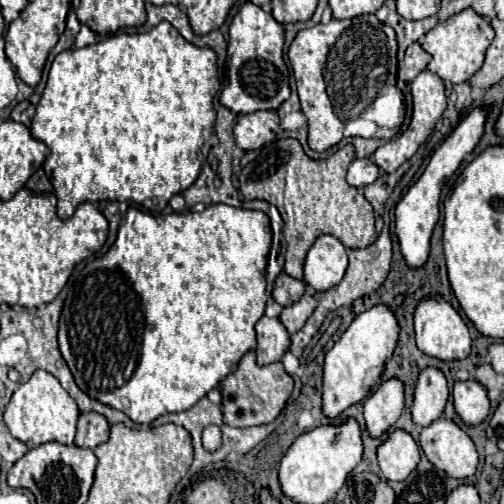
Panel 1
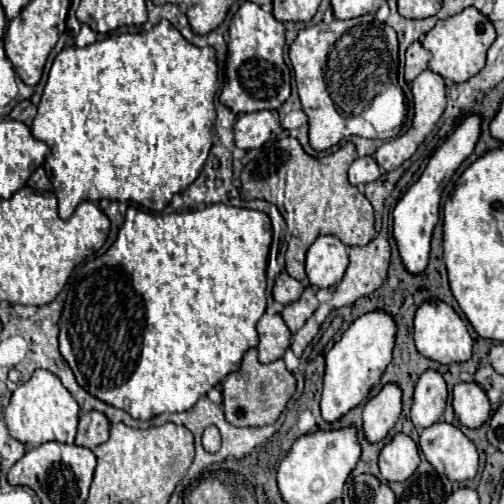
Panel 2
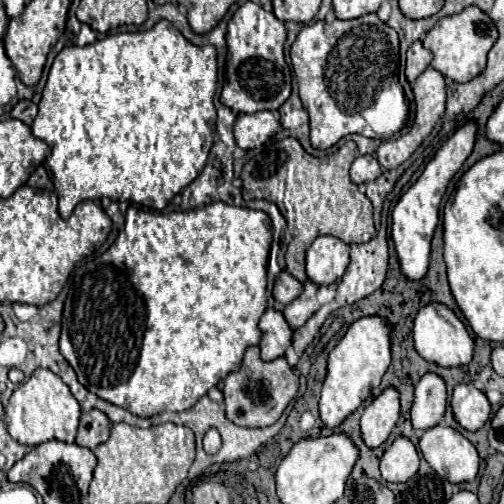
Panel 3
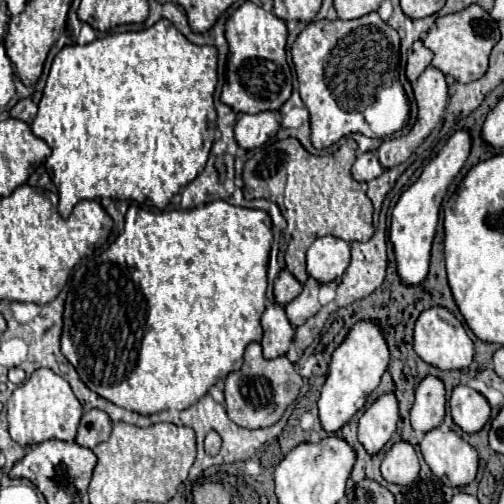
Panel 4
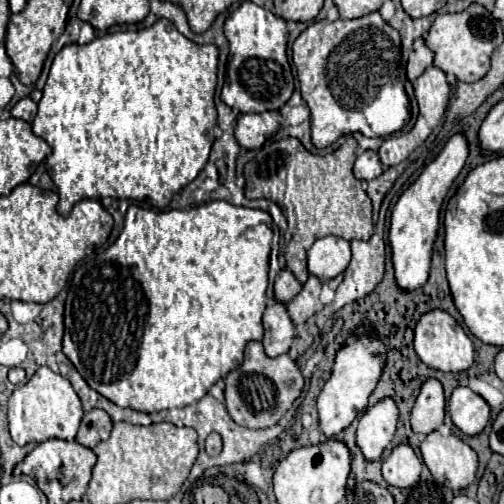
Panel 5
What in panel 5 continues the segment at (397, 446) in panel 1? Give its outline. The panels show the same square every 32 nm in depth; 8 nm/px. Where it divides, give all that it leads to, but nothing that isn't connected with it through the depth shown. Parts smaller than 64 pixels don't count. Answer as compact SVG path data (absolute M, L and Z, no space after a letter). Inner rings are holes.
M408 444L396 446L382 466L384 480L396 488L410 488L416 480L420 480L420 474L422 462Z

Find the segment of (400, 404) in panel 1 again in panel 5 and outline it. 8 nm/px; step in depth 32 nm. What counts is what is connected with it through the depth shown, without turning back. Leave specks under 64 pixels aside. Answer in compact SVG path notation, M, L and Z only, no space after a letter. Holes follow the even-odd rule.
M384 398L368 408L358 422L356 444L366 460L380 460L386 446L392 442L398 422L398 408L392 398Z

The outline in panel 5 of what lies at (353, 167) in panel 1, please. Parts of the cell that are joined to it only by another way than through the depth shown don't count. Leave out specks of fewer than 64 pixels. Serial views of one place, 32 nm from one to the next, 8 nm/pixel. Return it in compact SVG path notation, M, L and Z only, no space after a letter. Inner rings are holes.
M364 150L354 164L354 176L358 180L372 180L382 174L382 164L376 150Z

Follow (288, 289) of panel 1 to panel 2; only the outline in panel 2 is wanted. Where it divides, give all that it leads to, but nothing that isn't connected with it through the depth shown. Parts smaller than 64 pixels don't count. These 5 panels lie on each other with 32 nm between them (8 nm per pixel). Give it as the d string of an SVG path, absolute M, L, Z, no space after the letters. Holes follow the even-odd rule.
M286 270L278 274L276 284L274 284L274 300L280 304L292 304L294 300L300 298L300 294L304 292L304 284L298 282L296 278L292 278Z

